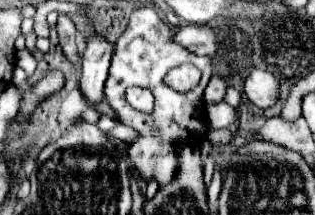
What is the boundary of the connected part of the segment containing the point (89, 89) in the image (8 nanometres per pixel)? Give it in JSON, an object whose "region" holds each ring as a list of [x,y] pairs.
{"region":[[[95,35],[87,41],[87,49],[81,59],[83,71],[81,71],[79,89],[87,99],[89,107],[97,107],[105,99],[103,87],[109,75],[111,55],[113,55],[113,45],[107,43],[103,37]]]}

